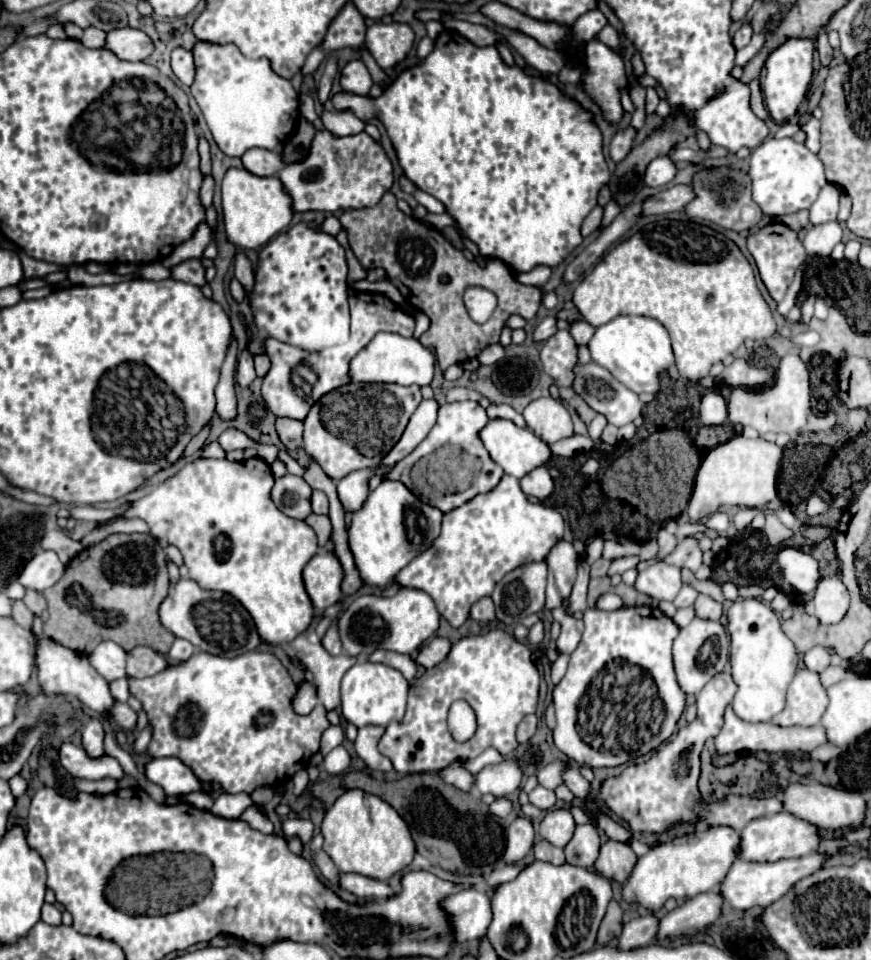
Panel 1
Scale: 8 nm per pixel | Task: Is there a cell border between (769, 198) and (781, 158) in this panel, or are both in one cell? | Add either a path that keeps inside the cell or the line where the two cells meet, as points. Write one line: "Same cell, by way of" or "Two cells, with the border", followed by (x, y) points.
Same cell, by way of (776, 179)

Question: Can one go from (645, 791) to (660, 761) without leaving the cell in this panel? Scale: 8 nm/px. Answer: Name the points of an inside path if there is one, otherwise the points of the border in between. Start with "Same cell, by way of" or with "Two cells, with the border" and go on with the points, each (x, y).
Same cell, by way of (653, 776)

